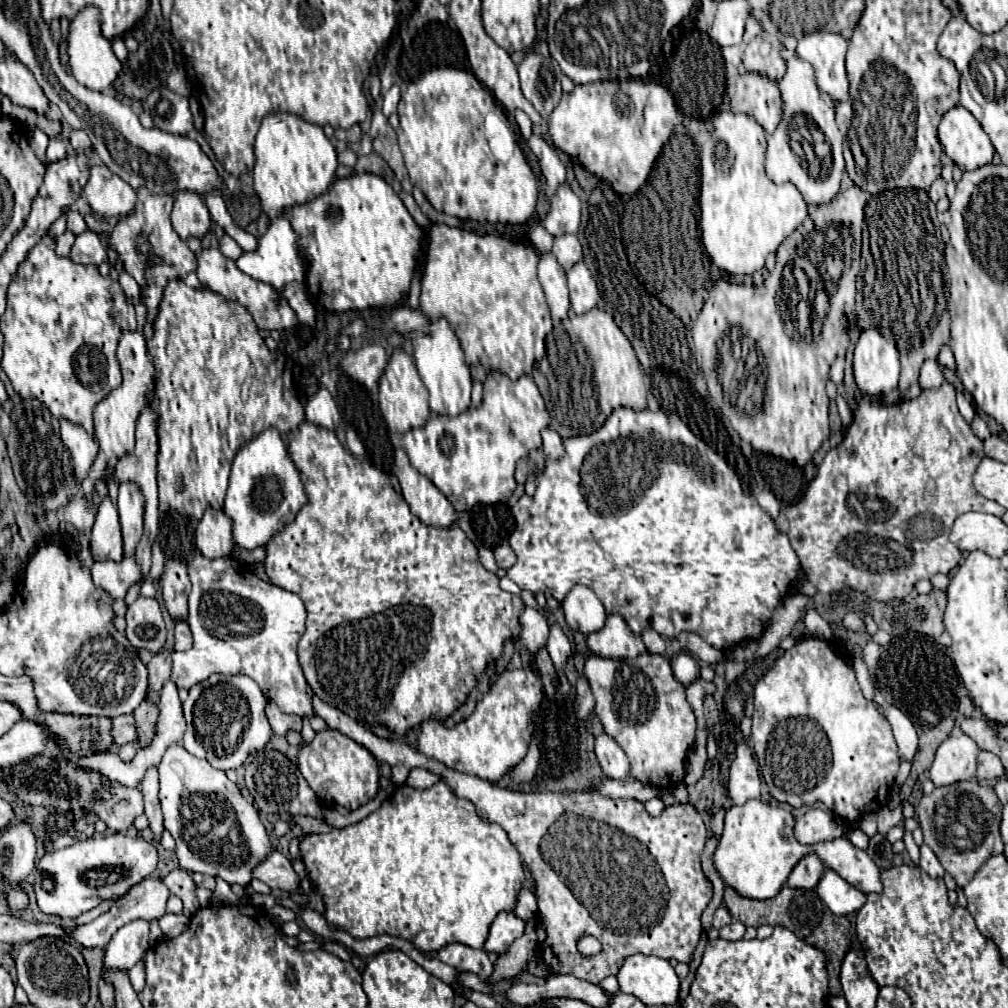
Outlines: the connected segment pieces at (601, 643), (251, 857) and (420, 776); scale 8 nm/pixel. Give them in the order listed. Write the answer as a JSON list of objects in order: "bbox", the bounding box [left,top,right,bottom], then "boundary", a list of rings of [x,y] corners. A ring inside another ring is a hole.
[{"bbox":[587,615,645,659],"boundary":[[[609,615],[601,631],[587,635],[587,647],[599,657],[627,659],[645,653],[645,645],[639,635],[633,635],[619,615]]]},{"bbox":[157,745,273,885],"boundary":[[[183,745],[169,747],[157,769],[165,829],[177,841],[181,867],[189,873],[219,875],[231,885],[247,885],[251,869],[273,851],[253,803],[241,795],[239,787],[223,771],[215,769],[207,759],[191,755]]]},{"bbox":[405,769,441,789],"boundary":[[[413,769],[409,773],[409,777],[405,779],[405,785],[407,787],[413,787],[413,789],[429,789],[433,783],[441,781],[441,777],[425,771],[425,769]]]}]

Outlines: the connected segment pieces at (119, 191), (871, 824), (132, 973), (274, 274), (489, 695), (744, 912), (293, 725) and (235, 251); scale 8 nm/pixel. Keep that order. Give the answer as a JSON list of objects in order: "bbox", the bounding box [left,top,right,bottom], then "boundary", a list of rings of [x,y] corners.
[{"bbox":[81,165,137,217],"boundary":[[[93,165],[89,169],[89,181],[81,195],[101,217],[129,215],[137,201],[137,193],[105,165]]]},{"bbox":[857,813,877,837],"boundary":[[[867,813],[861,817],[859,825],[857,825],[867,837],[873,837],[877,833],[877,815],[875,813]]]},{"bbox":[128,960,145,991],"boundary":[[[144,960],[139,961],[128,971],[129,980],[135,991],[141,991],[145,986],[145,964]]]},{"bbox":[235,213,307,291],"boundary":[[[283,213],[283,215],[279,215],[277,219],[271,221],[267,233],[259,239],[259,249],[255,253],[243,253],[235,263],[241,271],[245,271],[253,279],[269,283],[277,291],[281,291],[283,285],[287,285],[291,281],[303,281],[305,279],[307,263],[305,263],[303,251],[301,251],[297,241],[299,241],[299,233],[295,233],[295,229],[291,229],[291,221]]]},{"bbox":[417,669,545,783],"boundary":[[[531,669],[503,671],[491,685],[491,689],[485,693],[483,701],[477,703],[473,715],[455,725],[453,729],[447,729],[437,719],[423,721],[417,749],[427,757],[445,763],[451,769],[471,773],[485,781],[497,783],[527,755],[535,715],[543,701],[543,693],[545,689],[539,673]]]},{"bbox":[725,887,823,939],"boundary":[[[731,887],[725,889],[725,905],[735,921],[741,921],[747,927],[759,927],[759,925],[783,925],[791,929],[799,939],[805,939],[821,921],[823,917],[823,901],[819,899],[819,909],[817,909],[817,893],[813,889],[789,889],[783,887],[773,899],[765,901],[753,901],[737,895]]]},{"bbox":[265,701,303,735],"boundary":[[[269,701],[267,703],[267,707],[265,707],[265,713],[267,713],[267,719],[269,719],[269,723],[271,723],[271,727],[273,727],[273,731],[277,733],[277,735],[285,735],[287,731],[301,731],[301,723],[303,723],[303,719],[299,717],[299,715],[287,715],[287,713],[281,713],[279,711],[279,707],[273,703],[273,701]]]},{"bbox":[219,235,243,261],"boundary":[[[225,235],[225,237],[221,239],[221,243],[219,243],[219,251],[221,251],[225,257],[233,259],[233,261],[235,261],[235,257],[239,257],[239,253],[243,253],[243,249],[237,245],[237,241],[231,239],[229,235]]]}]

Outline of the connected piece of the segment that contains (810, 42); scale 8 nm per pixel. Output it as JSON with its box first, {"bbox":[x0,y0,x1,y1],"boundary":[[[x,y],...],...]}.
{"bbox":[797,33,849,101],"boundary":[[[811,33],[797,45],[797,55],[815,69],[817,85],[833,101],[849,99],[849,81],[845,73],[847,39],[837,33]]]}

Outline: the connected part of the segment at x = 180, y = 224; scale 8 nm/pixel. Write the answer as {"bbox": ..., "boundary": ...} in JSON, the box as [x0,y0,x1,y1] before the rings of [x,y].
{"bbox":[171,191,211,241],"boundary":[[[179,191],[175,195],[175,205],[171,213],[173,229],[183,241],[189,237],[203,237],[211,227],[209,209],[203,199],[193,191]]]}

